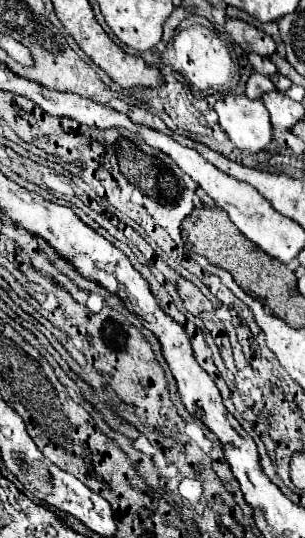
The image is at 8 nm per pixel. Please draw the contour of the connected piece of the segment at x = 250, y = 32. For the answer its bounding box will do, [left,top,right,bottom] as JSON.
[225,18,275,56]

